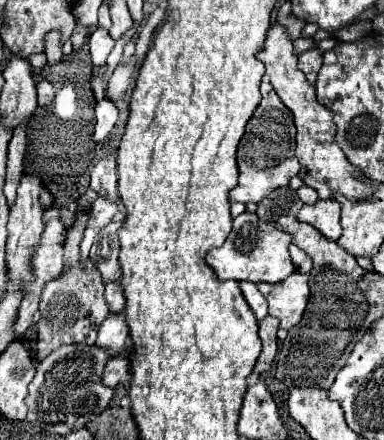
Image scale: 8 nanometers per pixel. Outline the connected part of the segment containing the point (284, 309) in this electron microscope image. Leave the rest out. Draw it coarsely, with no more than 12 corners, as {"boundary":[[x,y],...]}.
{"boundary":[[308,275],[258,283],[270,315],[288,331],[300,323],[310,295]]}

